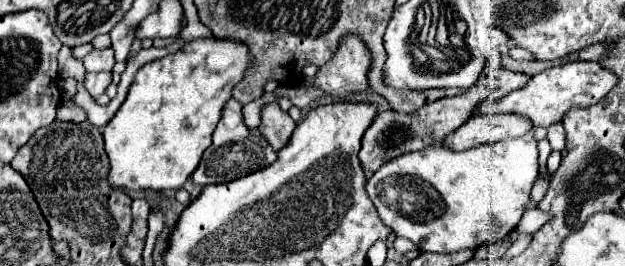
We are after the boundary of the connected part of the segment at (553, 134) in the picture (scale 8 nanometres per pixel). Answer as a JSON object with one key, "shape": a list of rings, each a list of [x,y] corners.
{"shape":[[[562,120],[560,124],[550,124],[548,126],[548,136],[546,136],[552,144],[554,150],[562,150],[564,148],[564,142],[566,142],[566,132],[564,132],[564,126],[562,126]]]}

